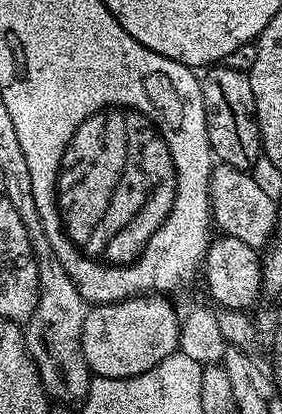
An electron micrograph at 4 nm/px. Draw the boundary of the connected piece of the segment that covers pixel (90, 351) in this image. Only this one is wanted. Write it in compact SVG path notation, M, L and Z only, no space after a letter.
M141 295L108 305L92 305L82 323L82 351L89 370L97 377L133 377L177 352L182 317L168 301L164 295Z

